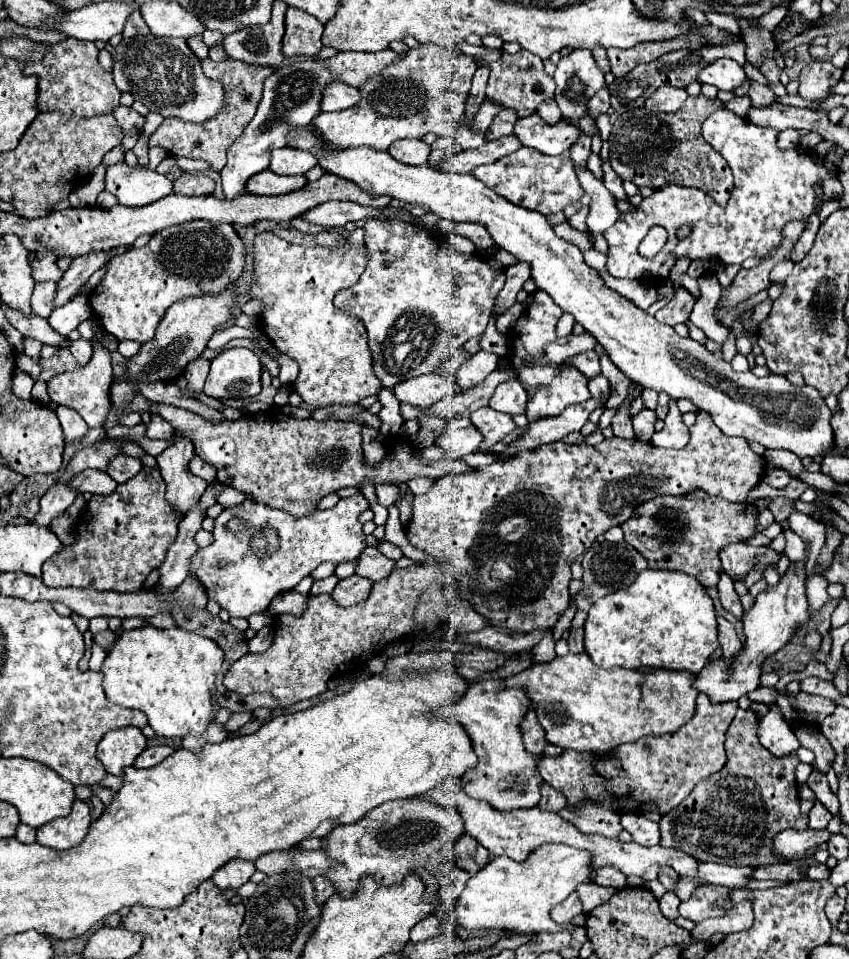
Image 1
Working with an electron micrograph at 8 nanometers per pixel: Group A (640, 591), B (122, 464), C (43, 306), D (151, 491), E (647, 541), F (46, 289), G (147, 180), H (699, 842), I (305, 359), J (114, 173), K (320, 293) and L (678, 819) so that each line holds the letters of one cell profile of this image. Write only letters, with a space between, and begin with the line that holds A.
A
B
C F
D
E
G J
H L
I K

